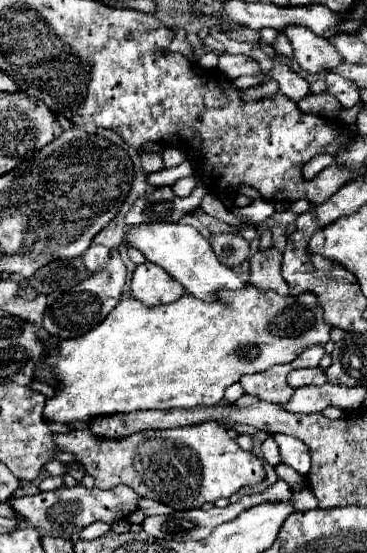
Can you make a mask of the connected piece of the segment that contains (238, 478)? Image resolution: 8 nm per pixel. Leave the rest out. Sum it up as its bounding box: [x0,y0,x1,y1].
[53,421,265,509]

